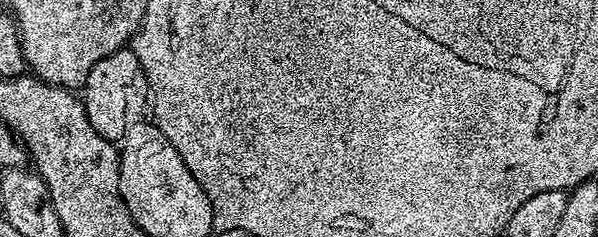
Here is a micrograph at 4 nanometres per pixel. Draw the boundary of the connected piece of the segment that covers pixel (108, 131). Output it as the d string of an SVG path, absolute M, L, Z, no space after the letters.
M126 47L97 61L87 74L81 98L89 125L106 140L120 142L126 135L127 129L134 123L144 120L149 111L148 79L145 77L144 70L141 69L141 63L135 51Z

